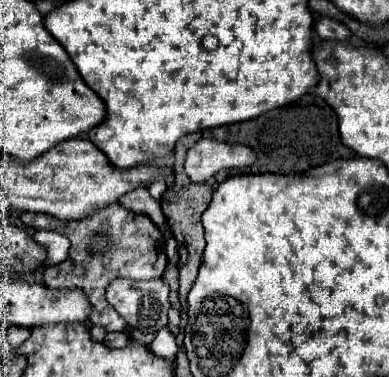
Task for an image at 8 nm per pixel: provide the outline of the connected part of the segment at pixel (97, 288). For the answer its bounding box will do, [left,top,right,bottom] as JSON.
[21,203,167,331]

